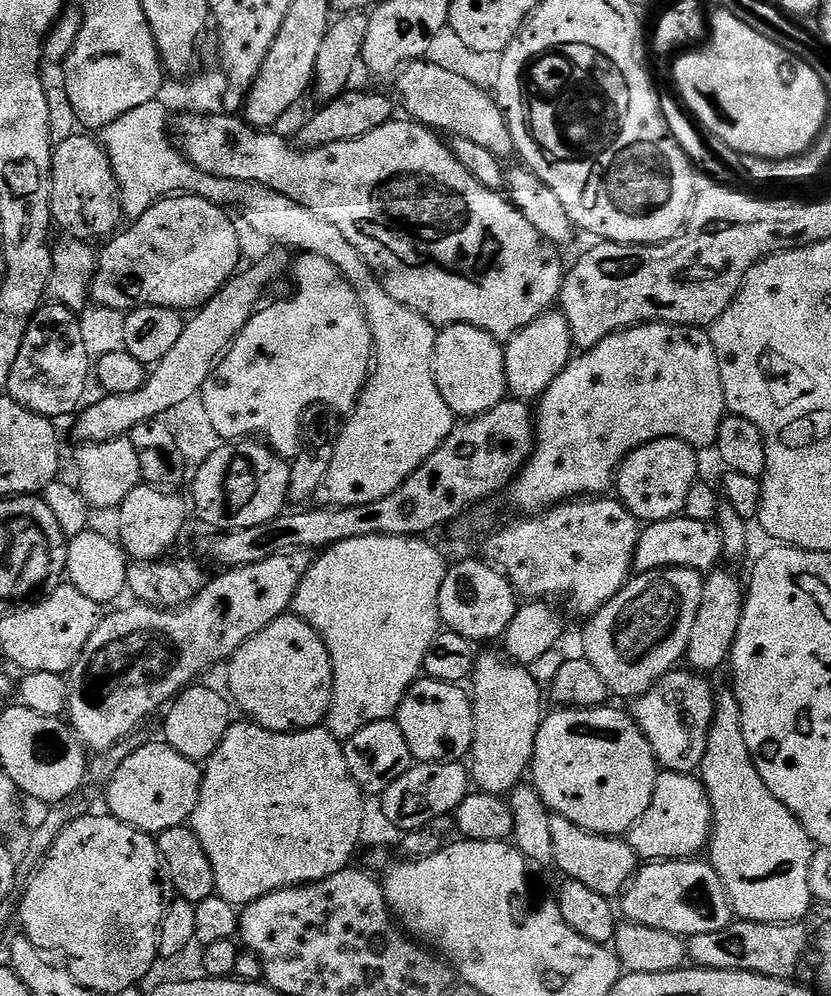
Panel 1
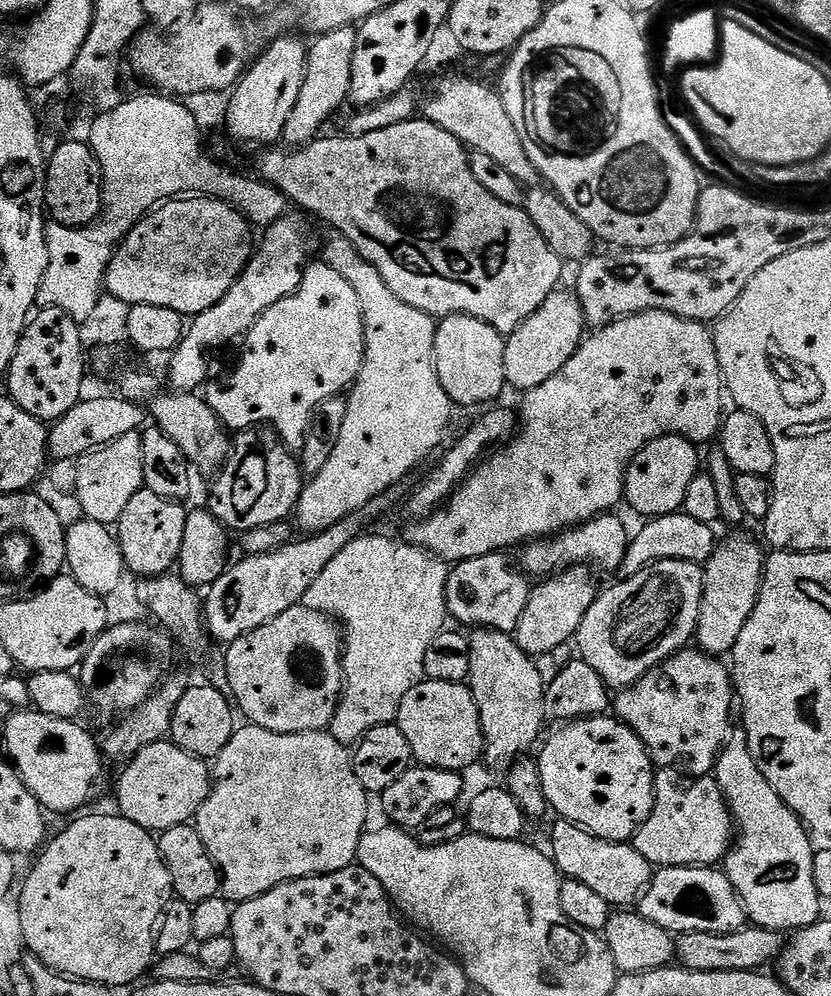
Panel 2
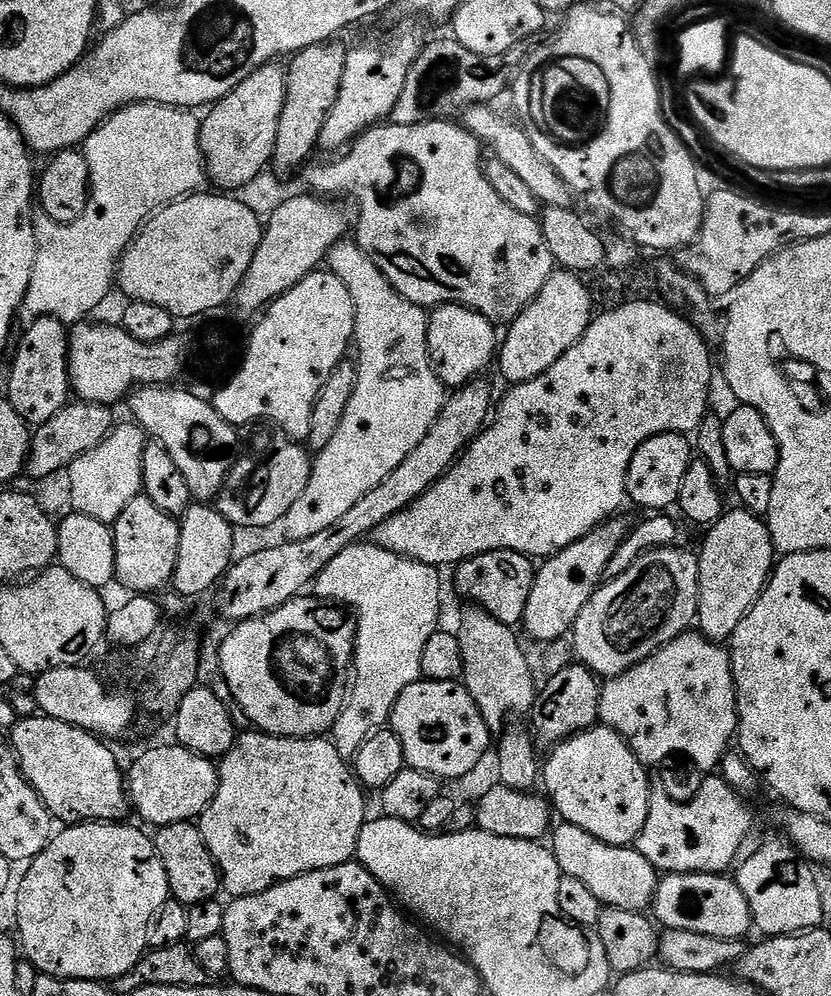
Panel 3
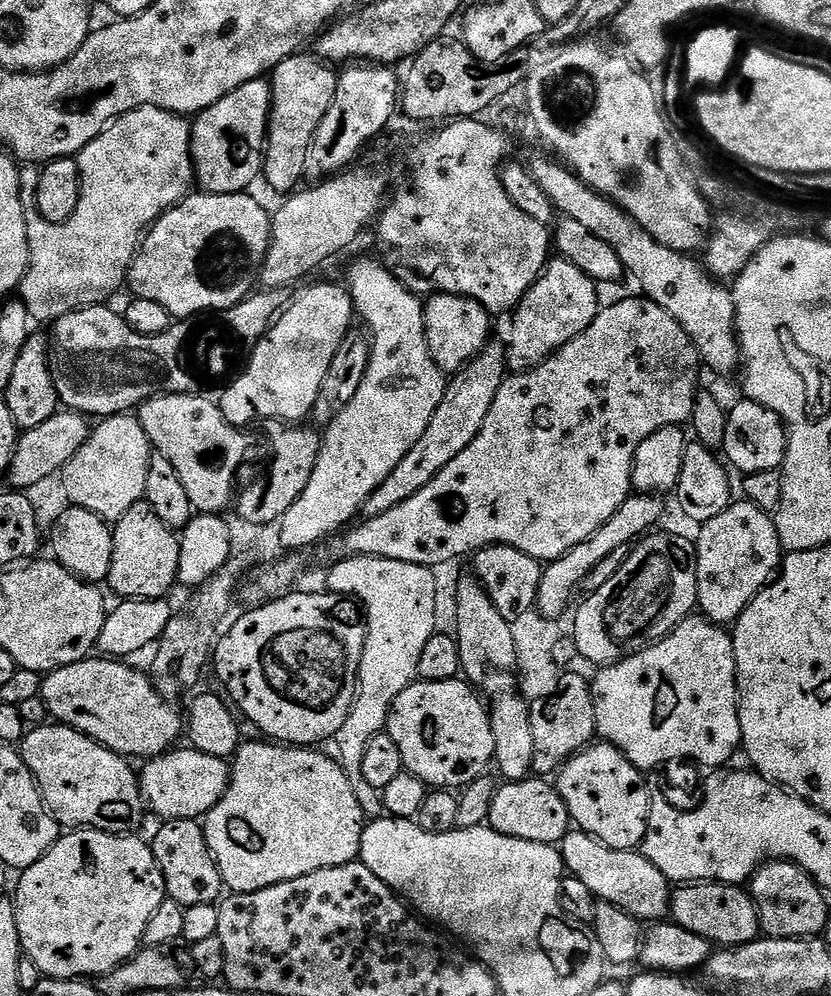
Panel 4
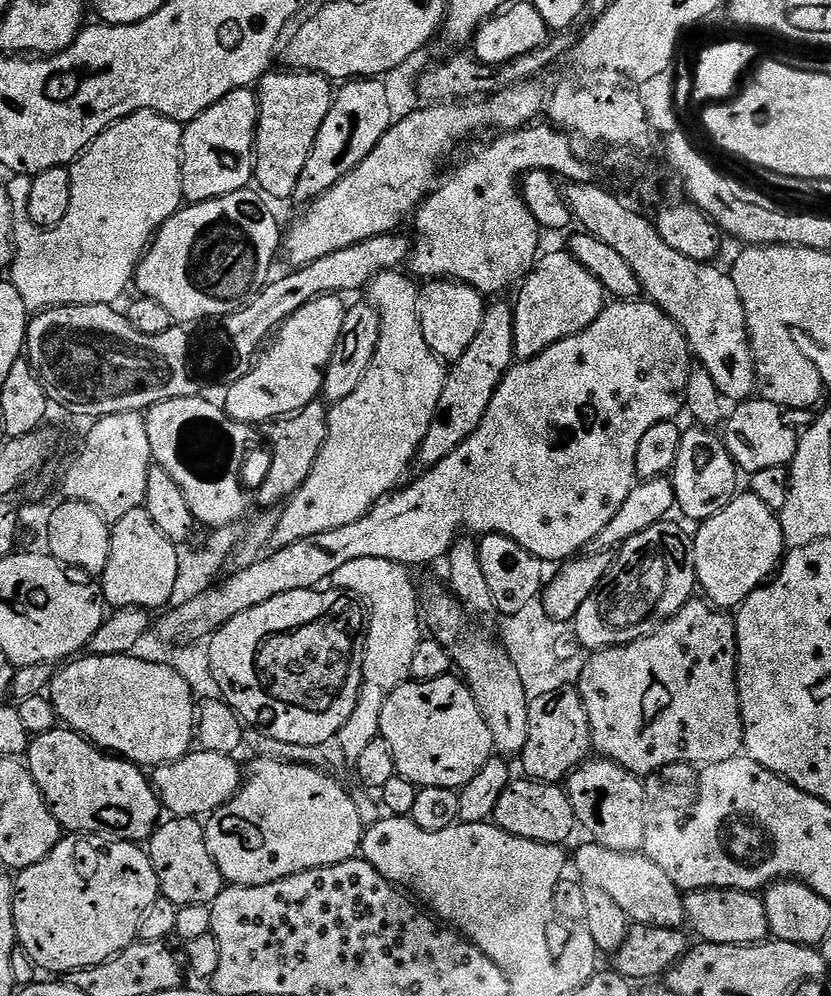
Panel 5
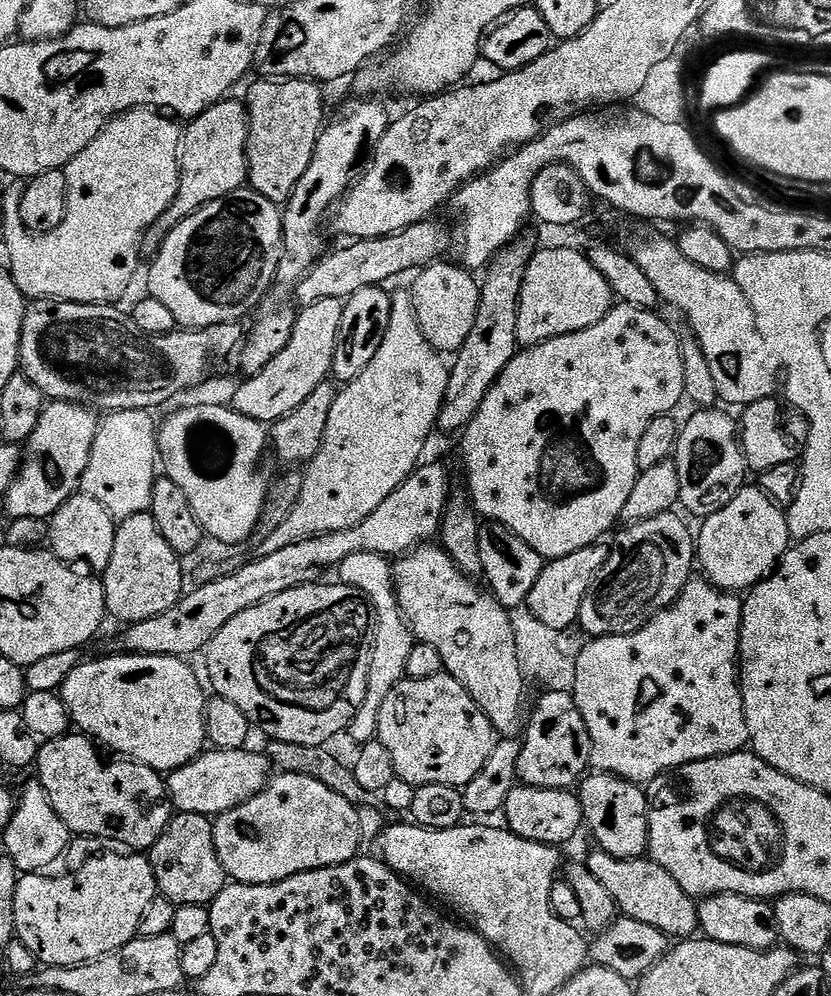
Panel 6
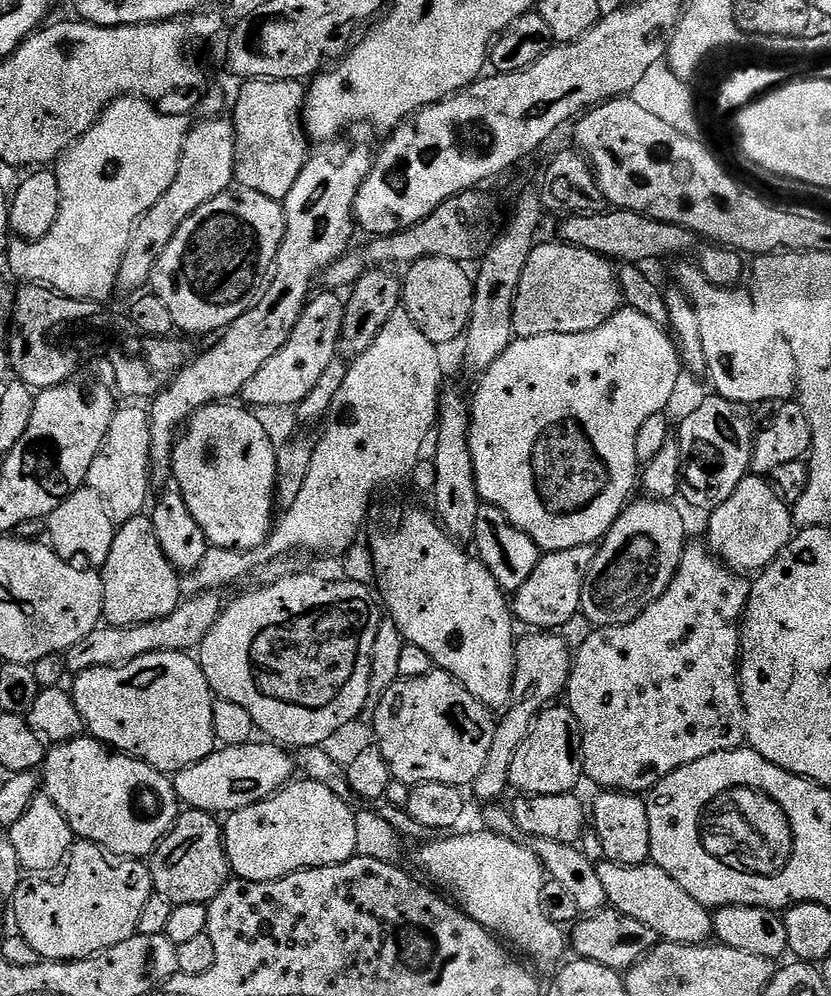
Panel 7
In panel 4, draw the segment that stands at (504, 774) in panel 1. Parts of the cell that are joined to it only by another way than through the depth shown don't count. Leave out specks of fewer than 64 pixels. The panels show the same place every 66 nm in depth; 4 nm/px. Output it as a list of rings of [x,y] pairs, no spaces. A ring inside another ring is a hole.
[[[468,574],[456,584],[456,645],[460,648],[460,666],[463,675],[473,685],[480,686],[491,668],[508,672],[516,668],[514,639],[510,621],[498,614],[498,606],[490,602],[486,590],[475,575]]]

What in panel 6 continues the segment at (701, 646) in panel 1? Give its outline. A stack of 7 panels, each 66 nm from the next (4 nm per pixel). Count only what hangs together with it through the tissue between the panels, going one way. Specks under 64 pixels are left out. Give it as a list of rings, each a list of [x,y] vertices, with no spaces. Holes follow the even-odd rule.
[[[745,486],[740,489],[739,494],[726,506],[722,506],[714,514],[703,517],[704,524],[698,528],[696,536],[696,559],[698,568],[715,588],[724,592],[735,592],[737,594],[747,593],[756,587],[765,576],[769,575],[779,564],[784,553],[790,547],[788,535],[788,517],[785,509],[779,508],[777,504],[764,493],[759,486]]]

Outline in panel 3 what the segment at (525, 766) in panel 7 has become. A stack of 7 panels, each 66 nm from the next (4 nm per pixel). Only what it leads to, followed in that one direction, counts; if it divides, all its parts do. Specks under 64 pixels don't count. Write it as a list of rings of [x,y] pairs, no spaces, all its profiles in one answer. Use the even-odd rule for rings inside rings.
[[[573,662],[564,670],[547,677],[548,685],[536,693],[536,701],[530,713],[531,731],[541,745],[555,746],[568,740],[577,732],[587,732],[600,718],[601,681],[596,673],[591,672],[579,662]]]

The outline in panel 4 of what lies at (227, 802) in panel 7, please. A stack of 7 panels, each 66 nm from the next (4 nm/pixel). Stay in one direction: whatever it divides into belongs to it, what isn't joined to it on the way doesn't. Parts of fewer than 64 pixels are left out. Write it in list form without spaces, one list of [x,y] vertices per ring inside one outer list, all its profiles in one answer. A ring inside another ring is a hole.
[[[191,746],[177,747],[175,750],[163,752],[161,756],[153,756],[143,769],[139,769],[140,792],[144,803],[161,817],[161,821],[194,820],[199,821],[207,816],[209,810],[218,806],[218,802],[226,794],[230,779],[230,764],[223,756],[202,754]]]

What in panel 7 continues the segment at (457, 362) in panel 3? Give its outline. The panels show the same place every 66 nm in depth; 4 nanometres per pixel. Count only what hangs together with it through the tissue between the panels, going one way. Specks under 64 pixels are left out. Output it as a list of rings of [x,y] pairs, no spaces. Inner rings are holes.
[[[422,258],[418,262],[407,265],[405,276],[402,276],[402,308],[410,314],[412,321],[438,346],[445,346],[451,340],[459,341],[468,331],[470,314],[472,313],[472,294],[474,291],[474,280],[467,272],[465,265],[459,260],[450,258]]]

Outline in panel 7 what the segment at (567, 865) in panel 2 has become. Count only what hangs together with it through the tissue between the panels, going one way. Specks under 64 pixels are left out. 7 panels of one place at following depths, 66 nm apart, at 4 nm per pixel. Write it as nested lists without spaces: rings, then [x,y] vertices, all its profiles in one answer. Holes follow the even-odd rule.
[[[600,862],[596,864],[598,878],[602,881],[602,887],[606,890],[608,904],[615,911],[624,916],[634,918],[650,926],[650,930],[656,932],[661,941],[670,944],[707,944],[713,939],[712,930],[713,913],[704,908],[666,870],[662,870],[657,864],[609,864]]]

